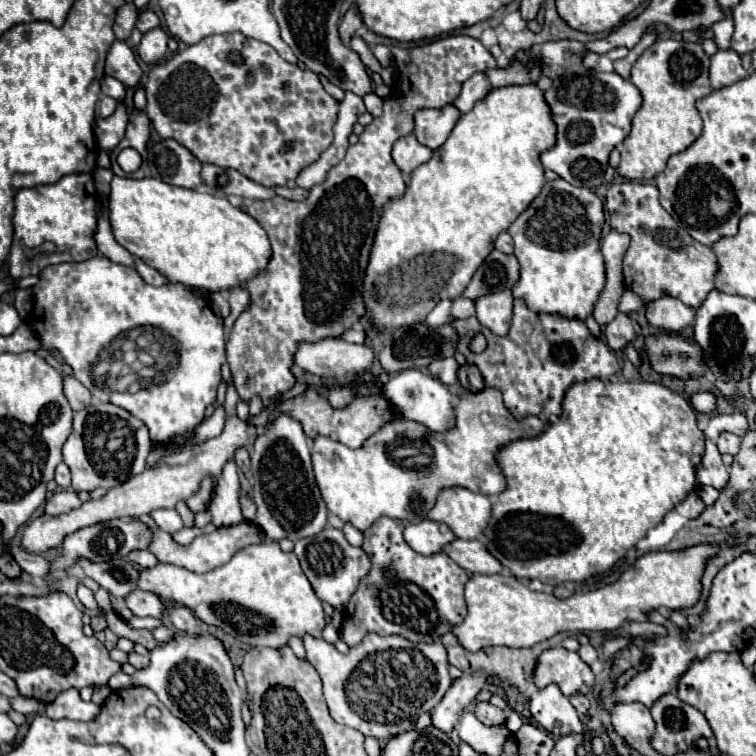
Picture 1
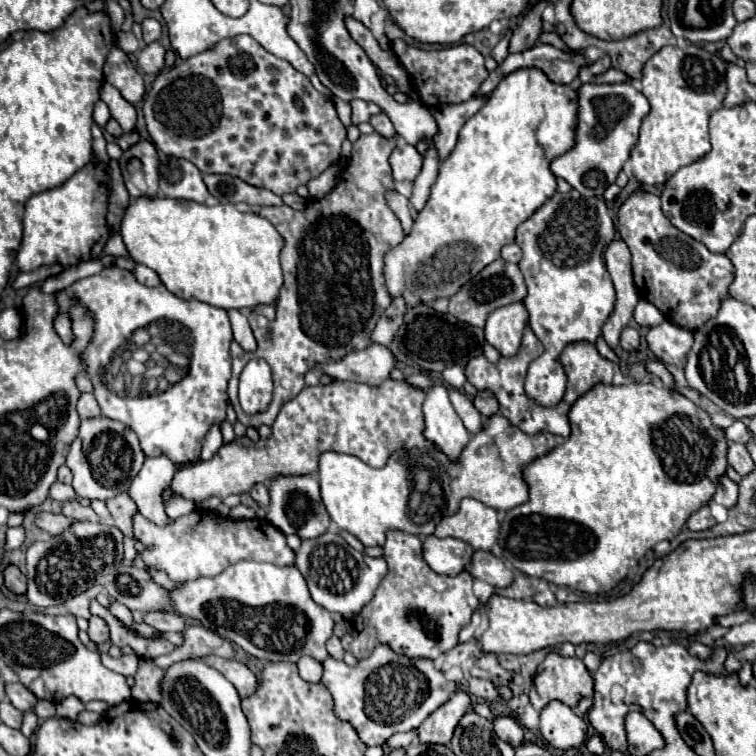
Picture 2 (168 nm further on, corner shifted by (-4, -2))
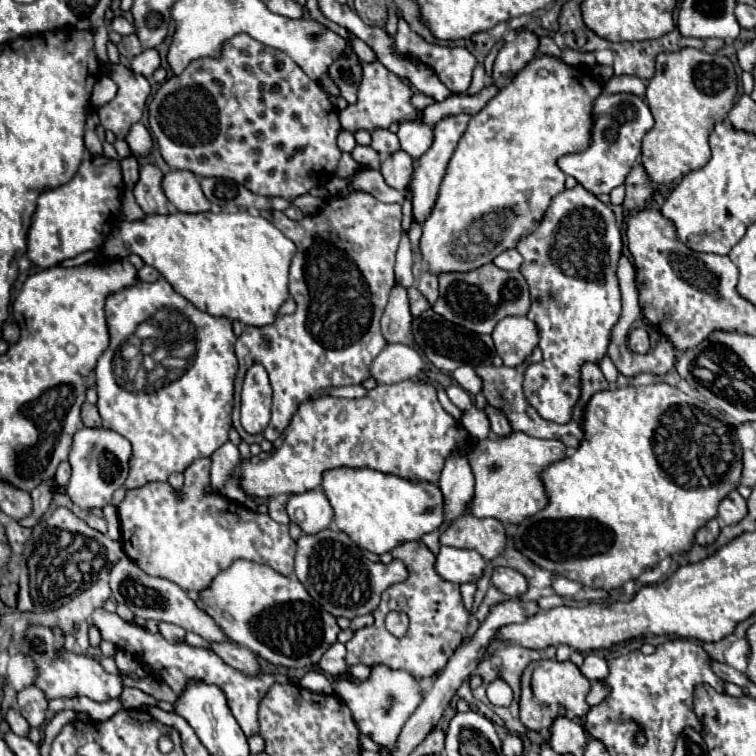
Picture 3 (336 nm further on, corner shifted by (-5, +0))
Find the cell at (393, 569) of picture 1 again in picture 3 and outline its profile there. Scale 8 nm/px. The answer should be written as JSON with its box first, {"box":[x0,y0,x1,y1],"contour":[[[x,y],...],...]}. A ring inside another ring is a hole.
{"box":[346,542,468,680],"contour":[[[406,542],[404,546],[392,550],[392,556],[406,562],[410,578],[402,584],[390,586],[382,594],[382,602],[374,612],[376,622],[368,628],[356,630],[354,638],[346,642],[346,666],[384,664],[392,670],[400,668],[416,680],[436,676],[446,666],[448,658],[452,656],[452,650],[462,644],[462,632],[468,626],[468,610],[462,604],[460,586],[438,576],[438,572],[434,570],[436,556],[420,542]],[[390,610],[400,610],[408,614],[410,628],[406,636],[396,638],[384,628],[384,618]]]}

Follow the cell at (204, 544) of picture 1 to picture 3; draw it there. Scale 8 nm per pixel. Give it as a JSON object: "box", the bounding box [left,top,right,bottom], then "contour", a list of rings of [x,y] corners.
{"box":[118,458,296,592],"contour":[[[200,458],[184,470],[182,490],[174,490],[168,482],[148,482],[140,488],[126,492],[126,498],[118,504],[120,536],[126,556],[136,562],[146,574],[166,578],[178,584],[182,590],[202,592],[206,590],[214,576],[226,570],[234,560],[252,560],[270,566],[282,576],[294,574],[294,554],[296,542],[288,534],[288,526],[274,522],[268,514],[258,514],[242,504],[234,504],[218,492],[206,492],[210,484],[210,458]]]}

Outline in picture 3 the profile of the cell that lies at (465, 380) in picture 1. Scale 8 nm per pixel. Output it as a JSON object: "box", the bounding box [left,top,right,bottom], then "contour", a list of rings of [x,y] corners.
{"box":[484,406,512,436],"contour":[[[486,406],[484,412],[486,412],[486,416],[490,420],[490,426],[492,426],[492,432],[496,436],[508,436],[508,434],[512,434],[512,428],[510,428],[510,424],[508,424],[508,420],[506,420],[506,416],[504,416],[502,410],[498,410],[494,406]]]}

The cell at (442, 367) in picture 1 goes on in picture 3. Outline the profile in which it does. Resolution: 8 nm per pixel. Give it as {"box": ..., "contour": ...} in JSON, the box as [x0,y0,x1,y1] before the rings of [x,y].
{"box":[452,366,482,396],"contour":[[[460,366],[452,372],[452,378],[458,386],[462,386],[468,394],[476,396],[480,390],[482,390],[482,380],[480,376],[476,374],[476,370],[472,366]]]}

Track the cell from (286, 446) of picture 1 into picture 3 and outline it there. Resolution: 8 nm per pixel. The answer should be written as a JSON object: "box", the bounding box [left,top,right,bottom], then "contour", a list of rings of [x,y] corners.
{"box":[286,490,332,534],"contour":[[[322,490],[290,496],[286,510],[290,520],[296,522],[304,534],[318,534],[332,522],[332,506]]]}

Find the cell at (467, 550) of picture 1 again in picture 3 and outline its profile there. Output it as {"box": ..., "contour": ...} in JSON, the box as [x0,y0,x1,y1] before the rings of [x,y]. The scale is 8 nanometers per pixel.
{"box":[492,568,528,598],"contour":[[[496,568],[492,574],[492,584],[510,598],[520,598],[528,590],[526,578],[512,568]]]}

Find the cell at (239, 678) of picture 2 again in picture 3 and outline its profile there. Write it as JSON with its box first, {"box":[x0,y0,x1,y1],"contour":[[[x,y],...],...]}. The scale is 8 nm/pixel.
{"box":[90,608,298,738],"contour":[[[98,608],[92,612],[90,616],[90,626],[96,626],[100,632],[102,640],[108,640],[112,644],[116,644],[116,648],[130,652],[136,660],[142,660],[142,664],[150,668],[150,674],[158,680],[162,678],[164,684],[168,684],[172,688],[174,694],[182,694],[186,684],[190,680],[198,680],[204,684],[214,684],[218,686],[228,702],[228,708],[232,712],[232,716],[236,718],[236,722],[240,724],[242,732],[246,734],[246,738],[258,734],[258,704],[260,700],[266,696],[266,692],[270,690],[272,684],[282,682],[282,684],[298,684],[298,680],[282,676],[282,674],[260,674],[260,676],[244,676],[242,672],[238,672],[236,668],[228,666],[214,650],[210,648],[194,648],[188,644],[170,644],[166,642],[160,634],[152,634],[146,632],[146,628],[126,622],[122,620],[118,614],[106,612],[104,608]]]}

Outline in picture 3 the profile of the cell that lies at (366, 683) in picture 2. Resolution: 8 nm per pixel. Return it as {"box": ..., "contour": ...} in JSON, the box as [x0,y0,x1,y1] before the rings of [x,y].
{"box":[336,666,422,748],"contour":[[[372,666],[372,676],[364,682],[352,680],[348,676],[338,678],[336,694],[350,708],[358,730],[370,736],[382,748],[392,748],[396,744],[398,734],[404,728],[406,720],[414,714],[414,710],[422,702],[422,694],[416,678],[404,674],[402,670],[388,670],[388,666]]]}

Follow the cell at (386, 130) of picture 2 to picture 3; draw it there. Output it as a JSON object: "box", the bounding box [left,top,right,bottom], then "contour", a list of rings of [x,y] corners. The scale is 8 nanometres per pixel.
{"box":[370,130,400,156],"contour":[[[374,130],[372,132],[372,144],[370,144],[378,154],[386,156],[386,154],[394,154],[400,150],[398,138],[394,132],[390,130]]]}

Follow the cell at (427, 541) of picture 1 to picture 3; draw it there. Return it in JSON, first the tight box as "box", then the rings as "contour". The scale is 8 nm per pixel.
{"box":[436,546,486,582],"contour":[[[442,546],[436,556],[436,570],[448,582],[478,582],[484,568],[486,562],[476,550],[456,550]]]}

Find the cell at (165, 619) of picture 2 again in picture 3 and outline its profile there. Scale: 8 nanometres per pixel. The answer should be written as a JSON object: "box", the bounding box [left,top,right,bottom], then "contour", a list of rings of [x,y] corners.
{"box":[160,622,186,642],"contour":[[[160,622],[160,634],[168,640],[168,642],[184,642],[184,636],[186,632],[180,628],[180,626],[172,626],[172,624],[166,624],[166,622]]]}

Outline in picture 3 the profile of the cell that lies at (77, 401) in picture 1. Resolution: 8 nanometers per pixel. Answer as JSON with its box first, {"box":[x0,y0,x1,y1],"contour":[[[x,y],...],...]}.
{"box":[82,402,102,428],"contour":[[[84,402],[84,406],[82,406],[82,422],[88,428],[100,428],[102,426],[102,418],[100,418],[98,408],[94,404]]]}

